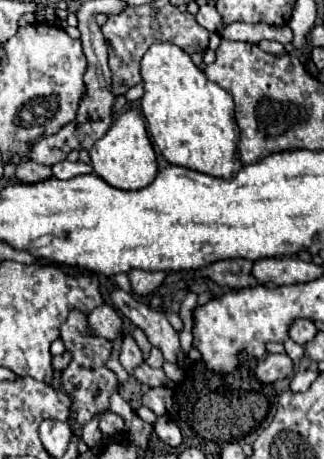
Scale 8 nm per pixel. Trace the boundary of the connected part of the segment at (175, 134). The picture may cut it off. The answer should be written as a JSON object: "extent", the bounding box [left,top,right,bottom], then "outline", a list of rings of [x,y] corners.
{"extent":[141,43,241,179],"outline":[[[155,43],[149,47],[141,59],[141,77],[145,89],[141,109],[161,155],[171,165],[189,167],[223,179],[233,177],[241,169],[233,97],[217,83],[209,81],[191,57],[173,43]]]}

